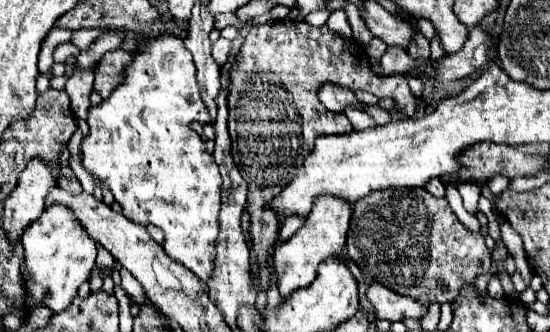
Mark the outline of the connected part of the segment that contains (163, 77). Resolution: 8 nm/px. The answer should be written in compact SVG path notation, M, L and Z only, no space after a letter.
M179 34L145 38L145 42L131 52L131 62L125 66L123 82L99 106L89 108L89 134L81 140L81 166L107 184L131 222L141 226L153 224L165 232L163 248L169 258L195 272L203 282L209 282L215 268L215 236L223 178L215 166L213 154L205 150L201 136L191 128L191 122L195 121L206 125L211 118L199 98L195 66L191 52L185 48L185 38Z

